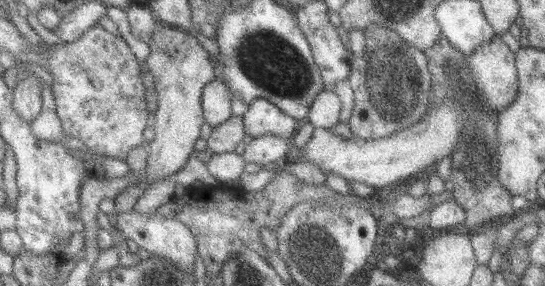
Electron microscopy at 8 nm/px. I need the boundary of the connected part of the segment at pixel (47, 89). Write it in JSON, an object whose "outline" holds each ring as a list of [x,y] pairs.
{"outline":[[[49,79],[42,83],[43,90],[43,111],[33,123],[30,123],[33,132],[41,141],[60,143],[67,132],[63,129],[61,119],[57,117],[57,107],[52,84]]]}

